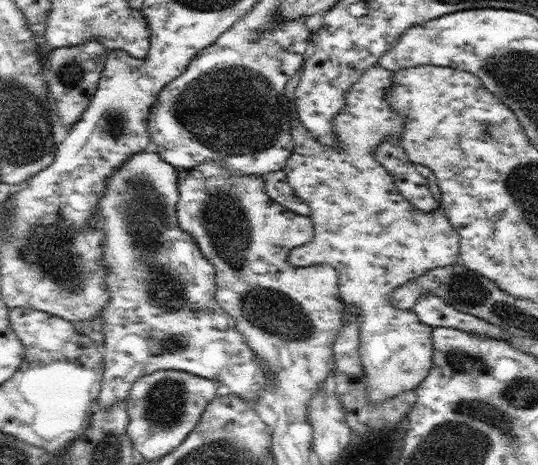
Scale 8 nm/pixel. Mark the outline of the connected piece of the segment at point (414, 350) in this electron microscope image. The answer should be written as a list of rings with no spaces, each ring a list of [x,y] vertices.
[[[374,64],[370,66],[346,92],[344,108],[334,118],[334,134],[340,142],[340,148],[322,146],[298,120],[294,94],[300,82],[300,70],[286,84],[286,98],[290,100],[290,136],[292,136],[292,154],[282,168],[286,174],[286,182],[294,188],[294,194],[310,206],[310,220],[314,228],[312,242],[290,250],[288,264],[296,268],[326,264],[338,272],[338,290],[340,300],[344,304],[354,304],[360,310],[360,362],[366,374],[366,390],[370,394],[370,404],[384,404],[388,398],[414,390],[432,368],[432,328],[420,324],[412,310],[400,310],[392,306],[392,292],[408,284],[408,280],[416,280],[432,268],[454,266],[460,258],[460,236],[452,228],[446,212],[438,206],[430,214],[414,208],[394,186],[394,178],[388,170],[376,162],[376,148],[386,138],[402,136],[406,116],[400,116],[386,100],[388,88],[392,84],[392,72]]]

